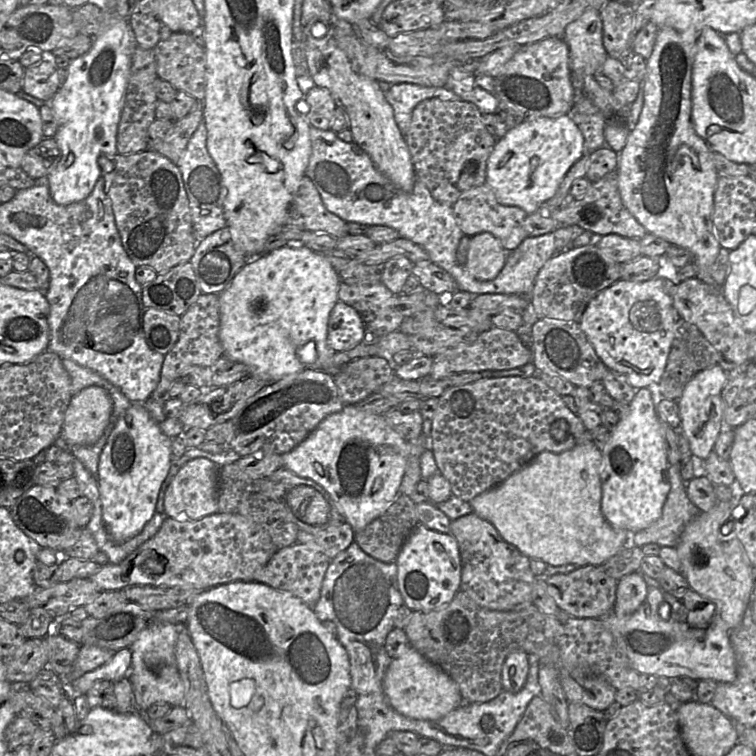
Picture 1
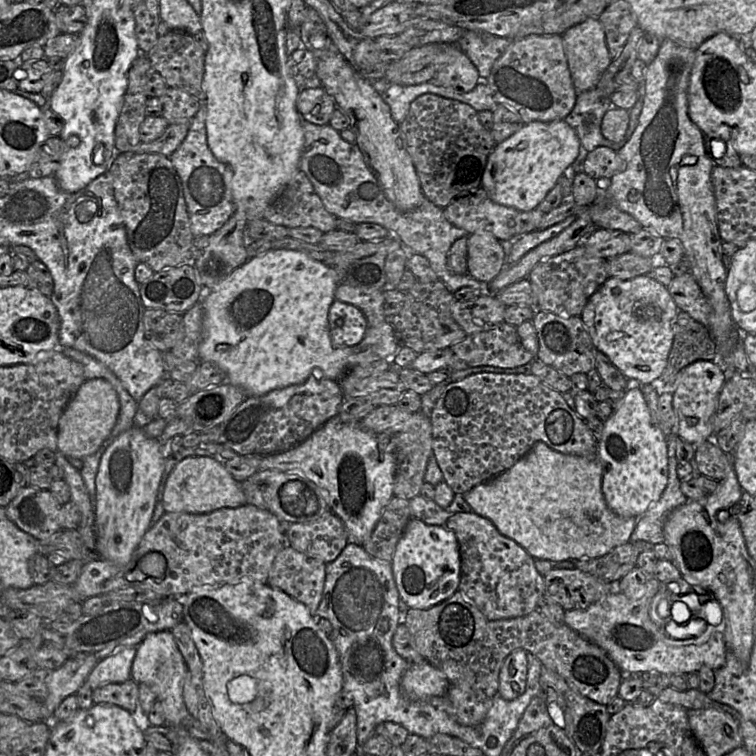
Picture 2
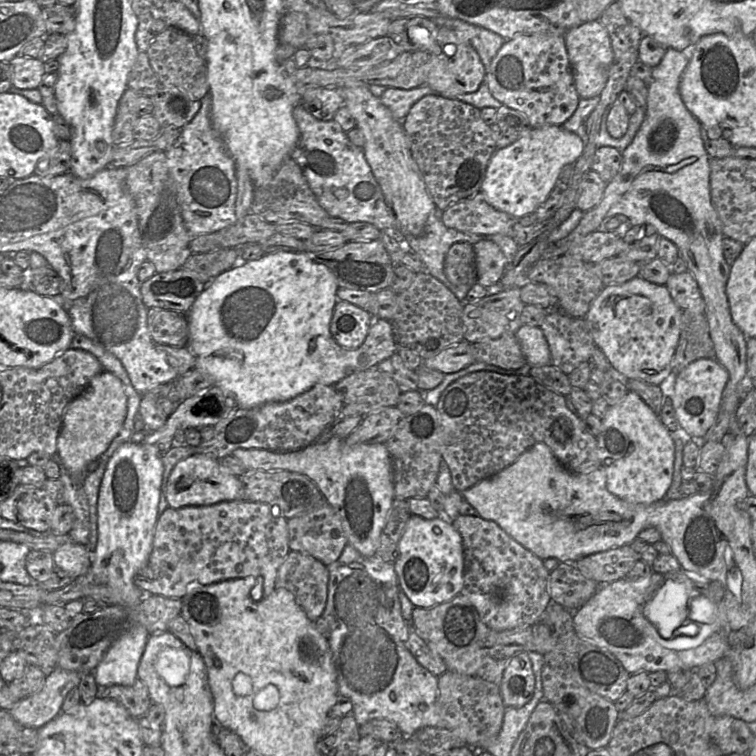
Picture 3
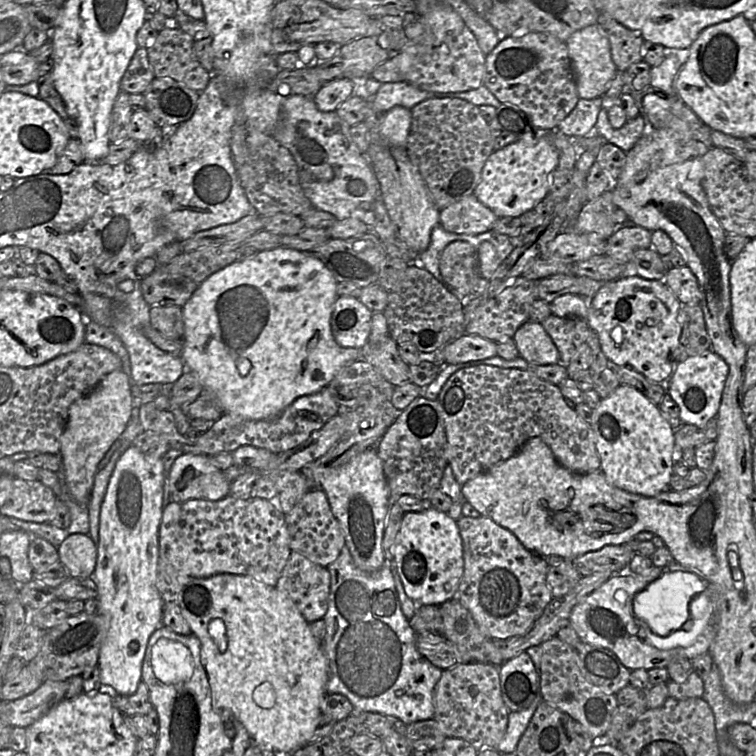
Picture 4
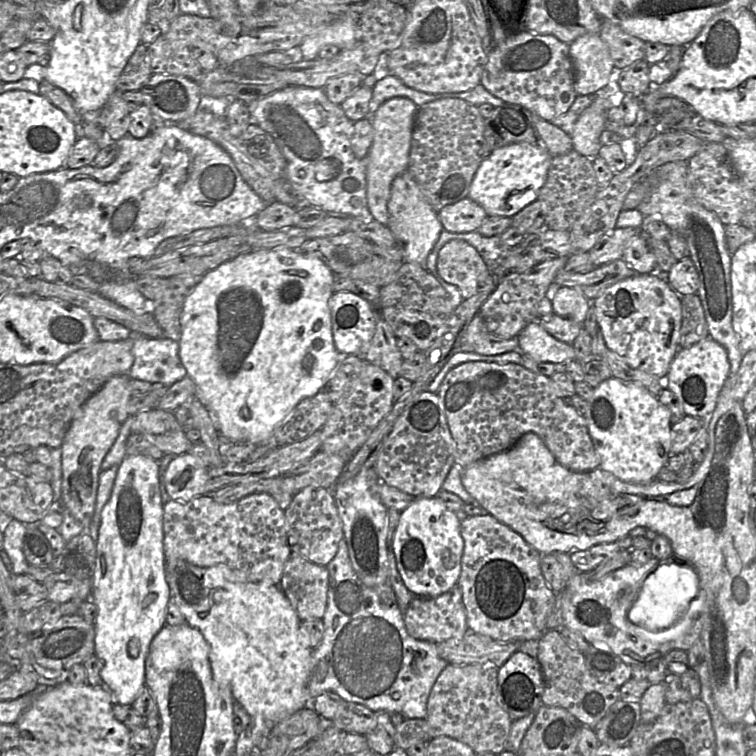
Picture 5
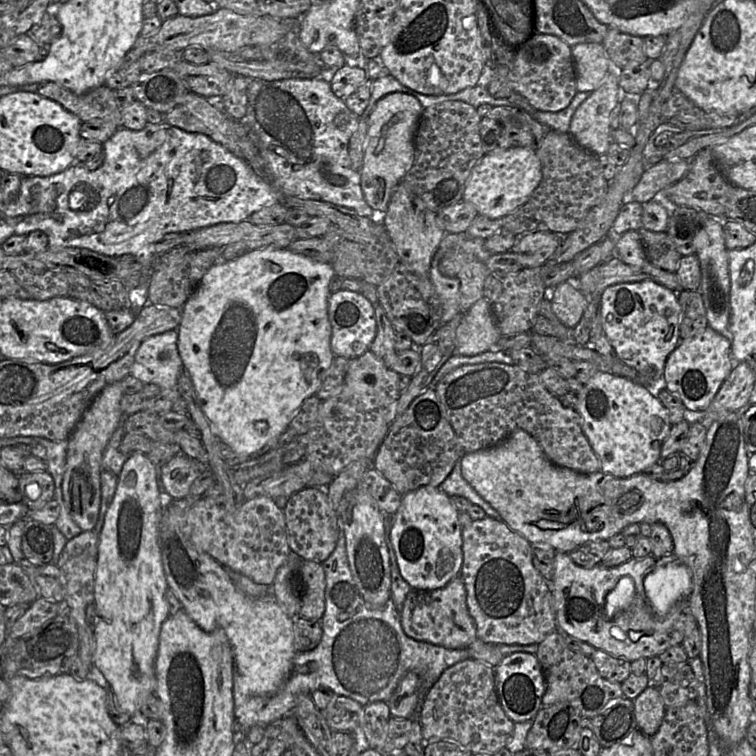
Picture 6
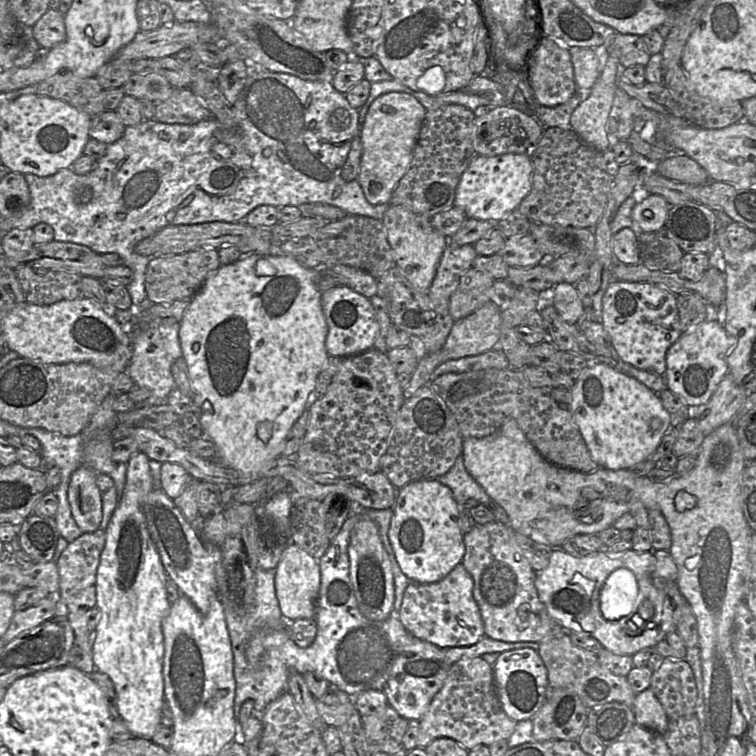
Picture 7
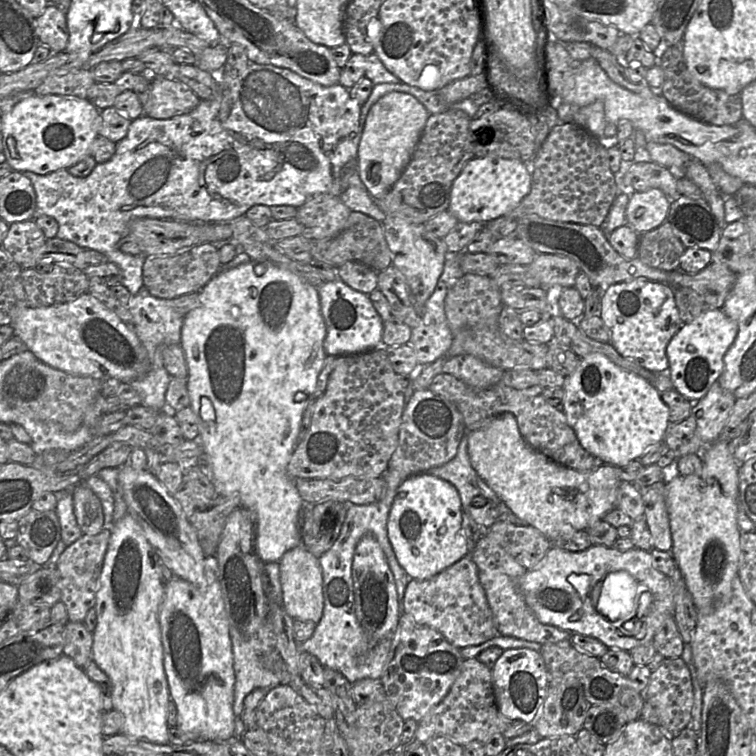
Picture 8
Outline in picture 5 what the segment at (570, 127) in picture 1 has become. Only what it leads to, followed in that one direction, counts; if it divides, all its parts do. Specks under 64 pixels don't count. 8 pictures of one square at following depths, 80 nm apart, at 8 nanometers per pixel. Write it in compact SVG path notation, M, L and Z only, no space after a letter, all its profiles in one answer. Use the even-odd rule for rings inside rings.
M513 143L492 151L478 167L470 186L468 197L484 208L488 216L513 217L538 199L546 183L552 155L542 144Z

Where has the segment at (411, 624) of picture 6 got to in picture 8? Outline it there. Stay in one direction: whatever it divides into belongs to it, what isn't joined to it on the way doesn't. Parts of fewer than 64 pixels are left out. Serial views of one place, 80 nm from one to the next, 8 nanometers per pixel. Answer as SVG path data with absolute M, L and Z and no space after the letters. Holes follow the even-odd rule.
M470 555L429 579L411 579L405 590L402 611L411 615L416 623L440 632L449 643L460 649L480 645L499 635L485 590L479 580L478 568Z

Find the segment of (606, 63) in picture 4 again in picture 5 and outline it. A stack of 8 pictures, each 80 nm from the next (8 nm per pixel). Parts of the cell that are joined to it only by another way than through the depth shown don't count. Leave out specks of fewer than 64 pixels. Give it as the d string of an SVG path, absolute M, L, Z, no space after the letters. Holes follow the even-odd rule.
M599 34L579 36L569 44L575 70L577 95L595 94L615 75L615 66L606 43Z

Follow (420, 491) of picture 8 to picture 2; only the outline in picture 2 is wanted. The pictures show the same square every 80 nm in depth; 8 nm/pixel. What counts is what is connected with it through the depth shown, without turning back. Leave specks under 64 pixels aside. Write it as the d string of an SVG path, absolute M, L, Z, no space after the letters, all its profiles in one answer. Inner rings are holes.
M413 517L408 522L393 555L392 571L403 602L412 609L428 609L459 590L461 559L455 533L446 526L428 525Z

